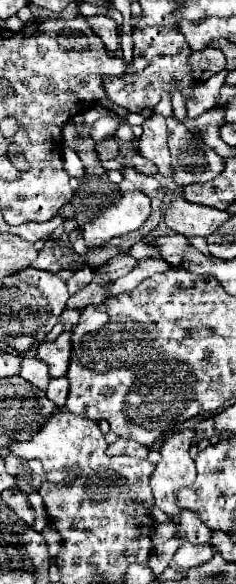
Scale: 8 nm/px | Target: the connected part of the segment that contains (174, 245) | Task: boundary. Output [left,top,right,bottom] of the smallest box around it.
[155,234,191,266]

